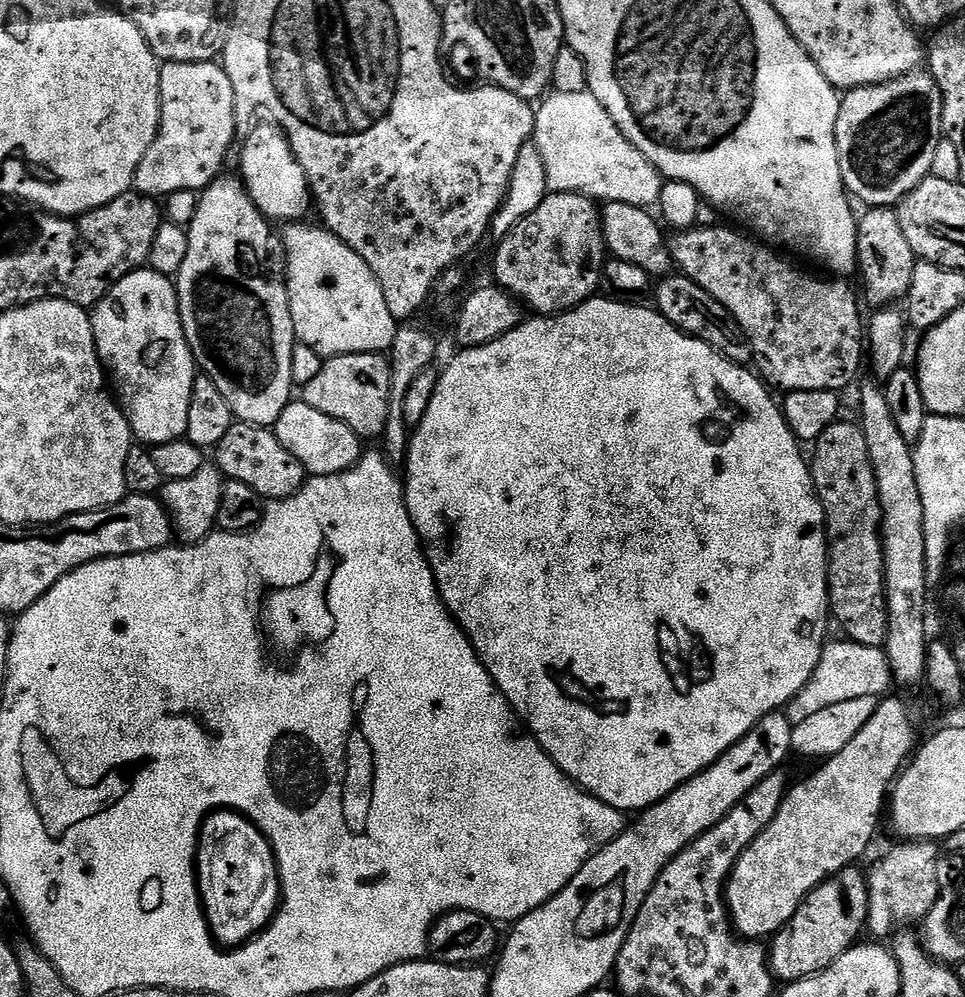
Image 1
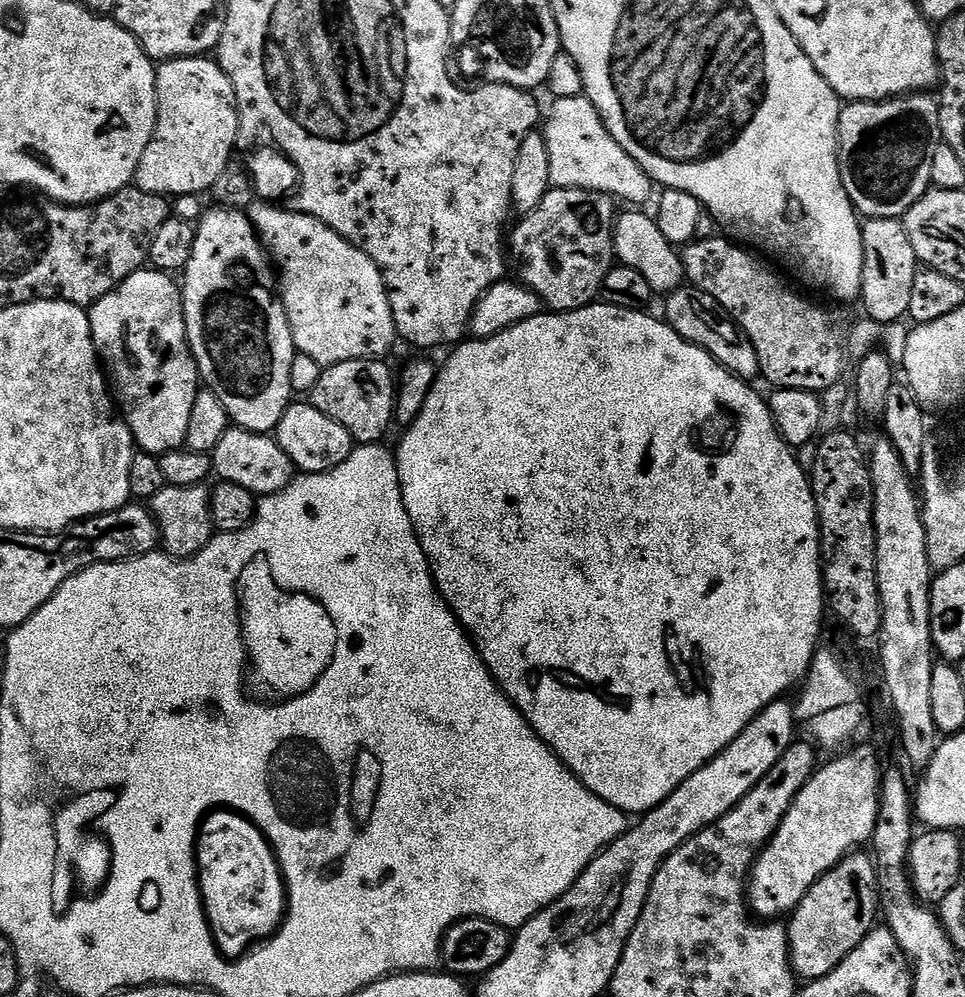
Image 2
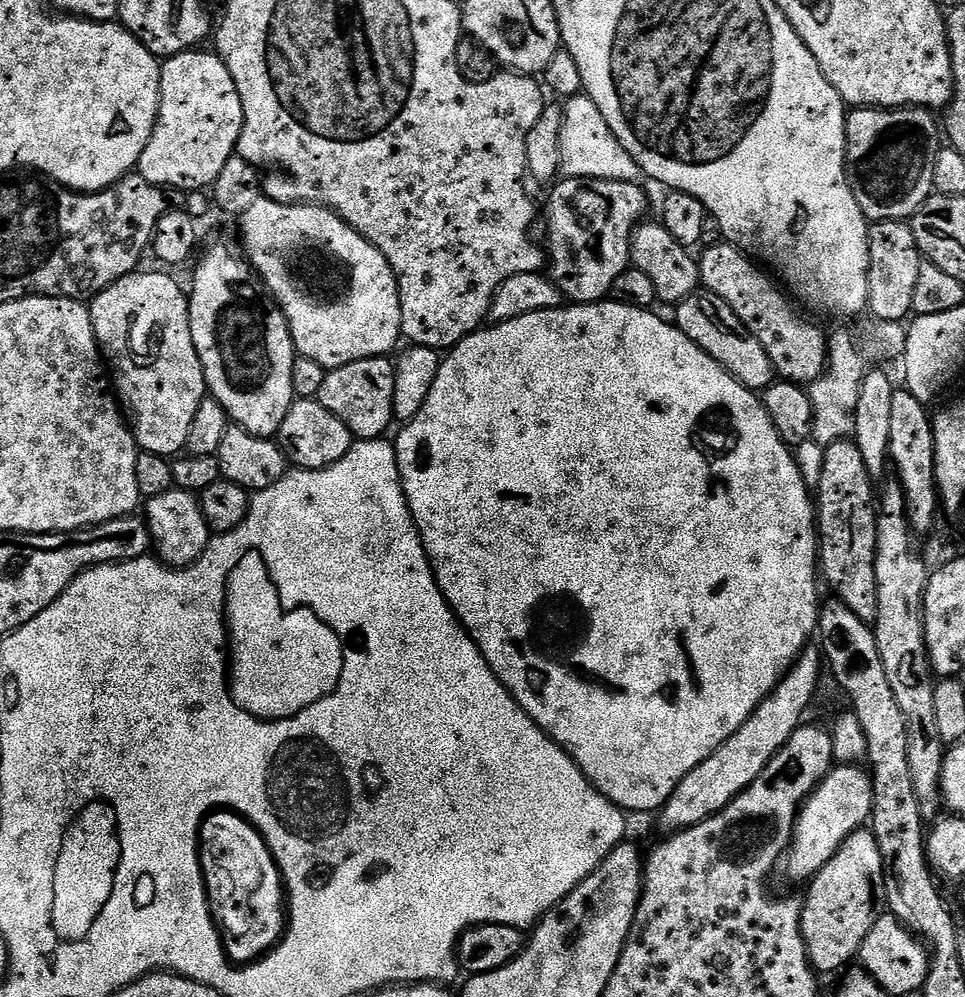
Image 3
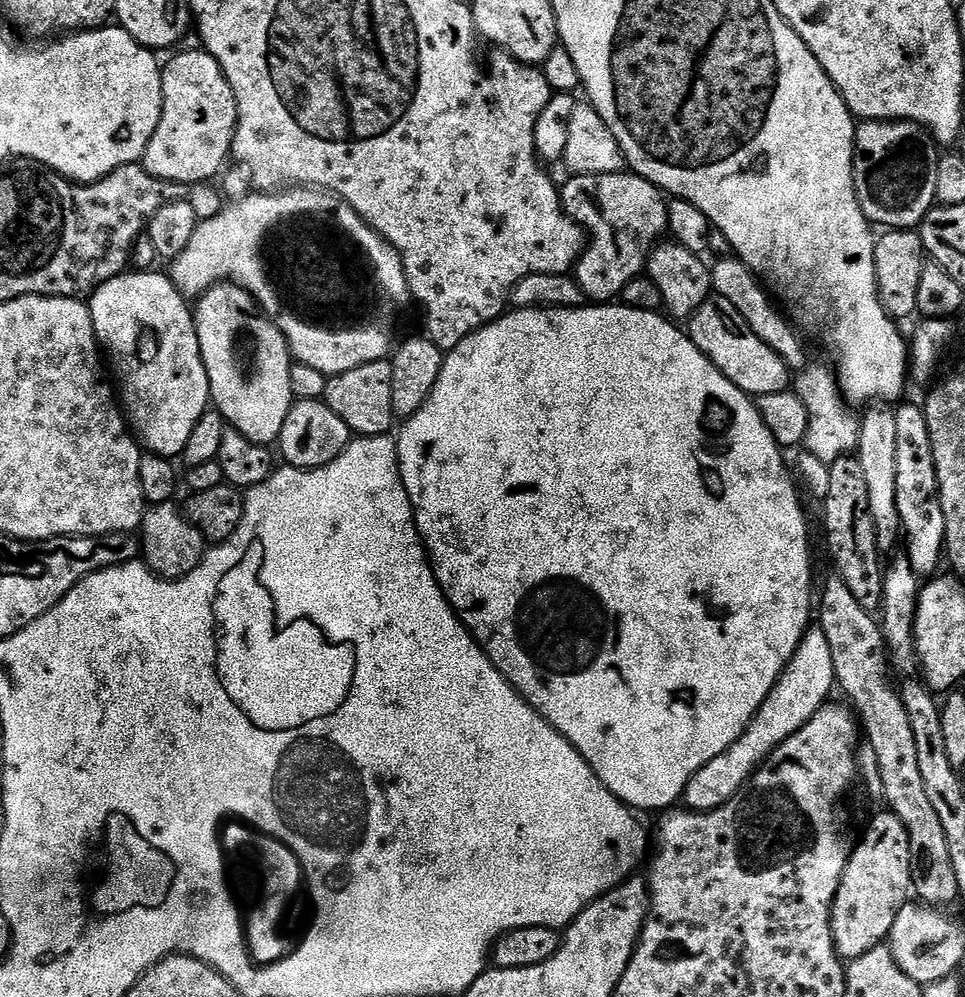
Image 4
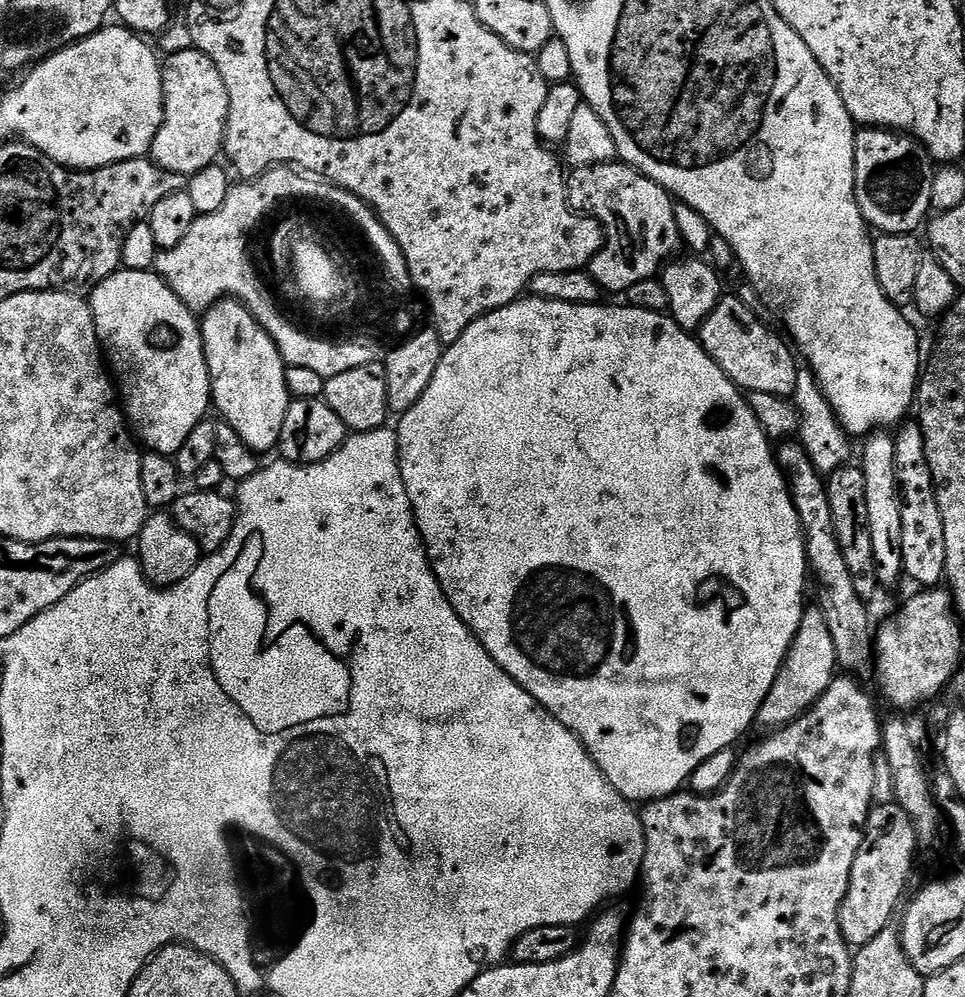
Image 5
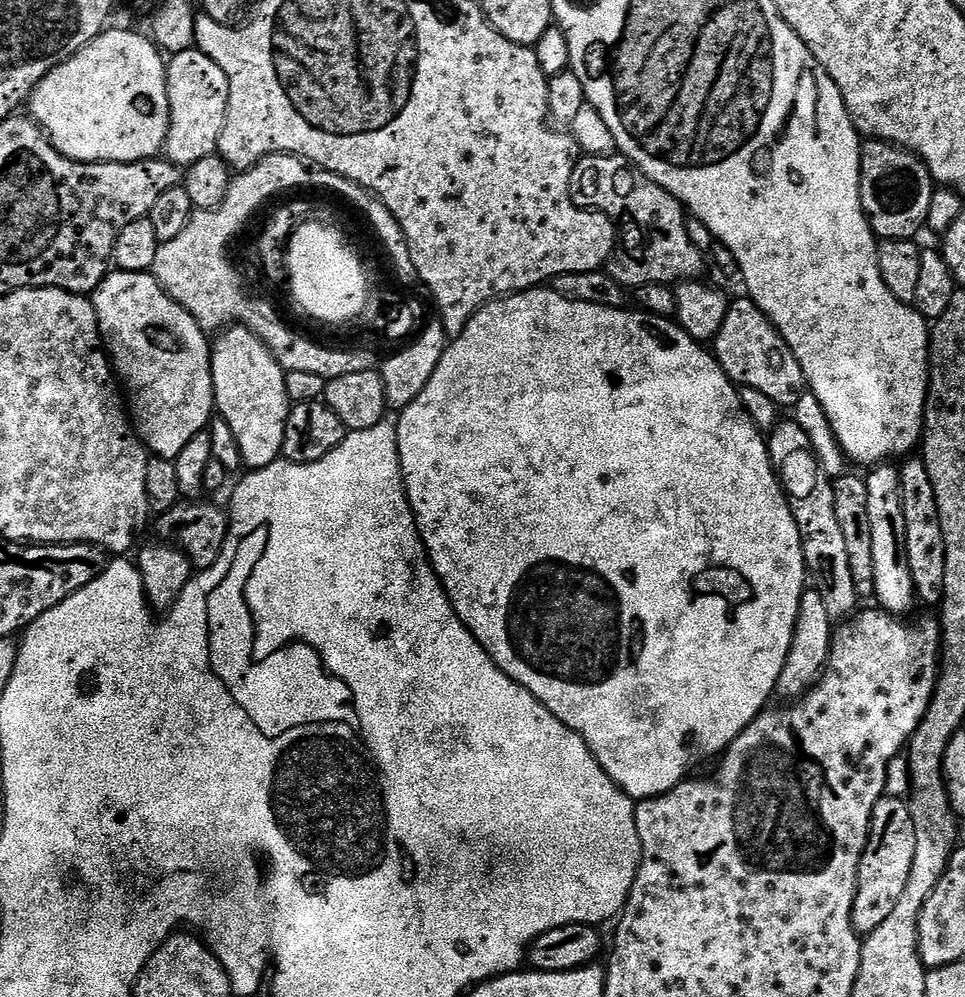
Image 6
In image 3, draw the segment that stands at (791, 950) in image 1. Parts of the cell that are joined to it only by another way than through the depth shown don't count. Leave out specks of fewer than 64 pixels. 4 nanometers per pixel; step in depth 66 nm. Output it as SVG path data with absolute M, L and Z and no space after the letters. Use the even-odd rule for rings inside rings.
M862 827L854 834L850 834L850 838L846 838L846 842L842 842L842 846L834 854L834 858L830 858L830 862L826 862L826 866L822 866L822 870L812 877L807 888L808 897L803 897L802 900L800 925L804 941L808 947L808 961L820 974L836 972L839 968L844 967L847 969L849 967L847 964L851 960L857 959L866 934L870 934L876 917L882 912L884 859L880 853L875 834L867 827Z

